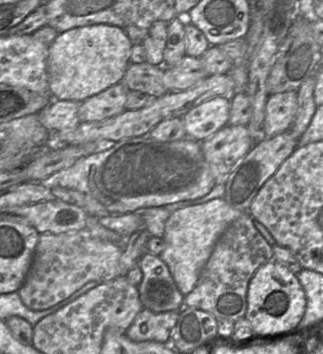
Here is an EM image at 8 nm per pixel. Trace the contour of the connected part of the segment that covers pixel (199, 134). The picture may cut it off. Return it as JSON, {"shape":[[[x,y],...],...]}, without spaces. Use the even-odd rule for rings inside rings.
{"shape":[[[218,96],[189,110],[184,116],[186,136],[202,142],[228,125],[231,97]]]}

